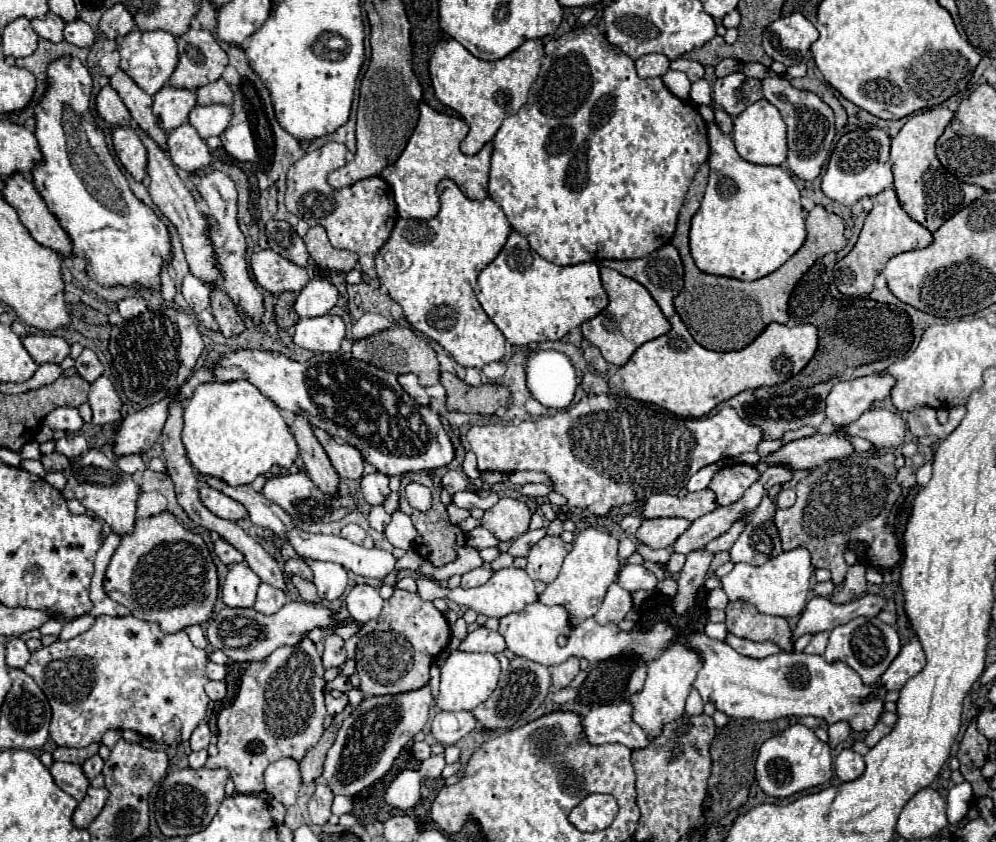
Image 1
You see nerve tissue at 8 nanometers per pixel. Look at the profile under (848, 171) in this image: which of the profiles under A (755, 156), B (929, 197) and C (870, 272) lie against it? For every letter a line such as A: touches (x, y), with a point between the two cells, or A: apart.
A: apart
B: touches (888, 154)
C: touches (882, 189)

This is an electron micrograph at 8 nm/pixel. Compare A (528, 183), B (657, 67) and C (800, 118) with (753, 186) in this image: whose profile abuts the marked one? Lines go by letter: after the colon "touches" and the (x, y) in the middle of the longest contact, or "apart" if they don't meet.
A: touches (707, 143)
B: apart
C: touches (788, 170)

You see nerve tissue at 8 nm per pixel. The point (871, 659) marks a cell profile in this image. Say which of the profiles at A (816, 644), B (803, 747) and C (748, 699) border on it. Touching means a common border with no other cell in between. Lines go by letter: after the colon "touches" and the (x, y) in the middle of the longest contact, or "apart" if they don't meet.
A: touches (827, 642)
B: apart
C: touches (851, 669)

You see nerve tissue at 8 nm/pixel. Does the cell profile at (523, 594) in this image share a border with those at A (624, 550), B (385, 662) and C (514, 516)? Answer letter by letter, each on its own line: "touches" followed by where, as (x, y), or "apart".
A: apart
B: touches (423, 598)
C: apart

